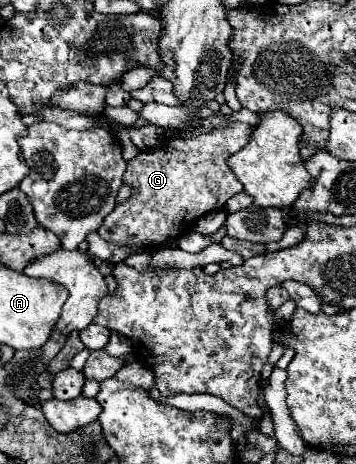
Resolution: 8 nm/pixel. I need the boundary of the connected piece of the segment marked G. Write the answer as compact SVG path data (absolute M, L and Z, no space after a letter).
M228 121L214 131L194 133L194 137L170 131L160 147L140 151L128 161L124 173L124 183L132 187L132 195L106 215L100 237L130 251L168 245L192 229L202 215L224 209L226 201L242 191L242 183L228 167L228 157L250 143L252 129L252 125Z

